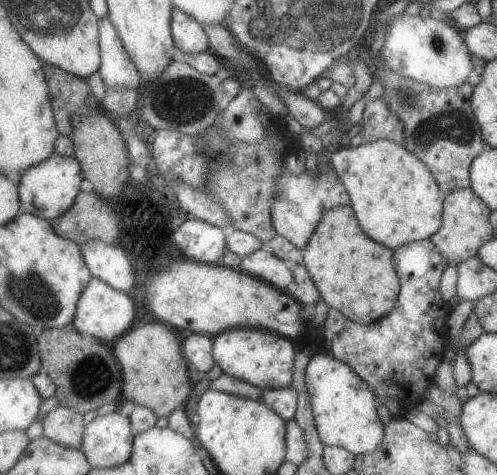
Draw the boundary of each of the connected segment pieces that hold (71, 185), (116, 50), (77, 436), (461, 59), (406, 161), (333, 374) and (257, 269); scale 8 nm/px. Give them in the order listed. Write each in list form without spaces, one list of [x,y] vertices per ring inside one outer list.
[[[56,152],[36,166],[27,168],[21,172],[21,181],[17,186],[22,210],[49,221],[63,215],[70,210],[80,192],[83,171],[75,157],[63,157]]]
[[[107,16],[99,20],[99,47],[101,65],[98,74],[106,88],[140,90],[143,83],[138,69]]]
[[[60,405],[43,419],[43,435],[62,446],[81,450],[85,424],[78,411]]]
[[[420,15],[398,16],[388,28],[386,41],[378,54],[380,61],[395,73],[438,89],[462,86],[475,69],[470,59],[471,52],[458,28],[452,27],[452,24],[449,26],[445,21],[432,17],[425,19]]]
[[[378,139],[357,147],[329,149],[328,157],[350,195],[351,207],[361,229],[372,240],[395,251],[405,244],[429,239],[442,228],[444,195],[427,165],[410,154],[402,144]]]
[[[324,351],[311,358],[305,377],[314,420],[324,445],[342,447],[355,456],[362,456],[373,453],[382,444],[385,426],[376,411],[378,398],[351,366]]]
[[[266,247],[243,256],[239,266],[242,271],[266,281],[281,291],[294,282],[290,267],[290,263],[273,255]]]

